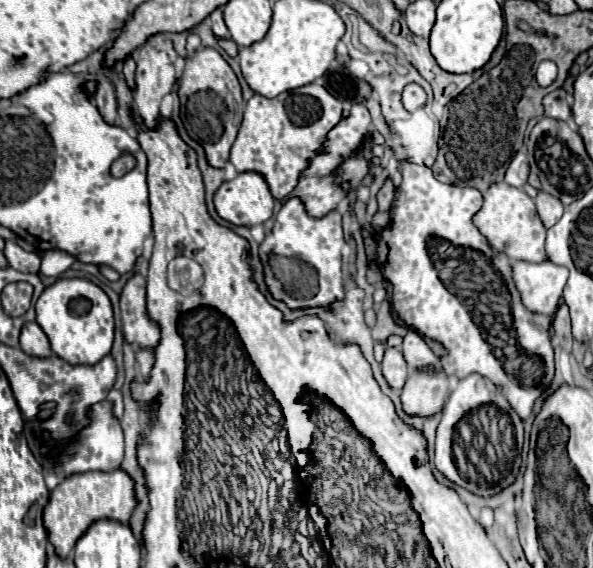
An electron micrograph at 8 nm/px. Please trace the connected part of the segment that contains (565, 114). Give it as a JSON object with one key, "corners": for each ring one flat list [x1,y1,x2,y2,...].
{"corners":[[556,88,554,92,550,92,550,94,544,96,544,114,546,116,554,116,556,120,560,118,564,122,572,120,572,108,566,102,564,88]]}

